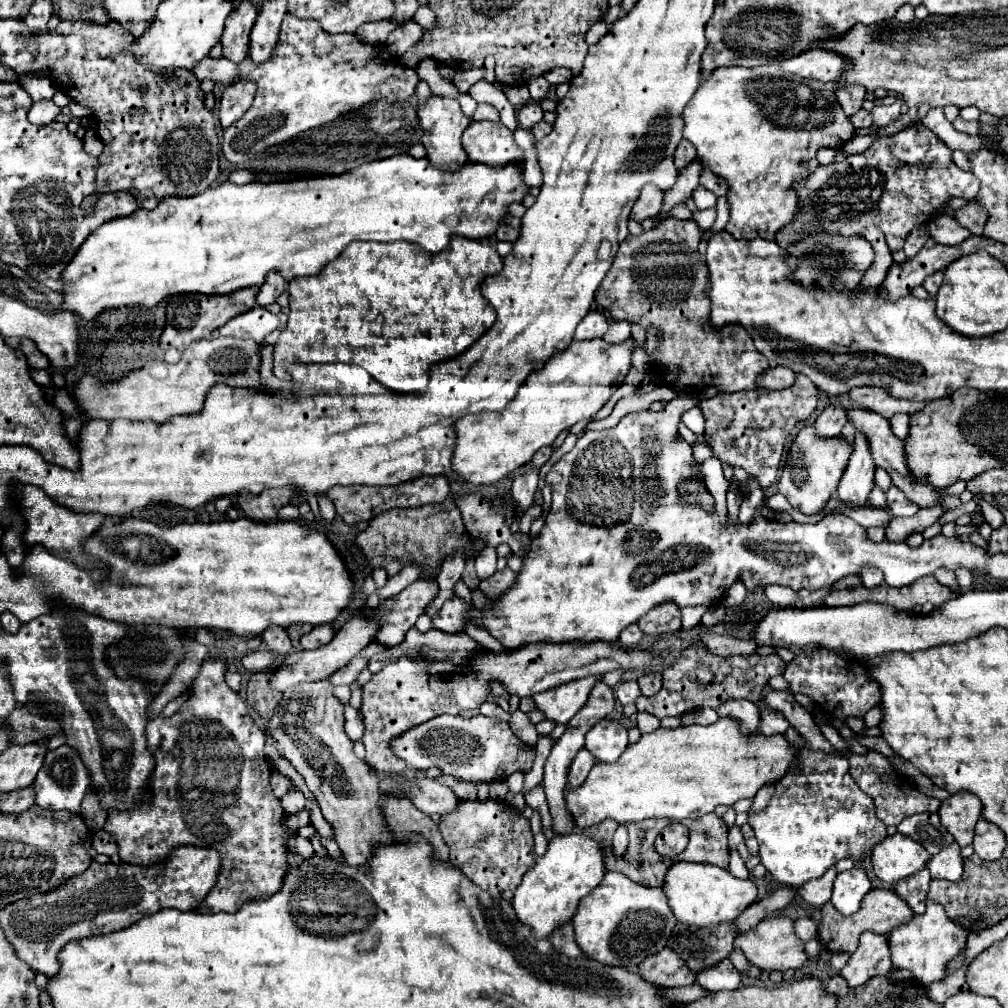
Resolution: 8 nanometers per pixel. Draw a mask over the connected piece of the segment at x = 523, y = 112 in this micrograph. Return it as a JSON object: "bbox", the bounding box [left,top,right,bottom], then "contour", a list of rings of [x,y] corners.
{"bbox":[516,100,542,130],"contour":[[[530,100],[528,104],[524,104],[522,108],[518,108],[518,112],[516,112],[516,118],[518,118],[518,126],[520,128],[526,128],[526,130],[530,130],[536,122],[540,122],[542,120],[542,108],[540,108],[540,104],[538,102],[534,102],[534,100]]]}

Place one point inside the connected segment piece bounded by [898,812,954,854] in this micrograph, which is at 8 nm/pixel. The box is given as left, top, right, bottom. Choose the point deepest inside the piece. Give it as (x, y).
(926, 829)

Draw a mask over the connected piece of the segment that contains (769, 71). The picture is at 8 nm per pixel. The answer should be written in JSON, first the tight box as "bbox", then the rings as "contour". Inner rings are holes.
{"bbox":[684,60,854,240],"contour":[[[772,60],[756,68],[716,68],[712,76],[700,84],[694,98],[684,110],[684,138],[694,144],[702,164],[716,172],[716,176],[720,176],[728,184],[726,198],[730,206],[730,220],[724,230],[736,240],[774,240],[776,232],[790,224],[796,216],[798,192],[794,190],[794,184],[808,178],[808,162],[816,158],[816,152],[820,148],[840,148],[854,136],[854,128],[844,128],[852,126],[852,122],[848,122],[848,116],[838,104],[832,84],[820,80],[802,80],[798,76],[788,74],[778,76],[780,70],[776,66],[778,64],[774,64]]]}

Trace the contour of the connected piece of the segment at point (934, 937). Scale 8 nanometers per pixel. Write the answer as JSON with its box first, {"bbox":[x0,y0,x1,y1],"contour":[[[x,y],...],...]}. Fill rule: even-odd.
{"bbox":[886,898,968,986],"contour":[[[928,898],[924,914],[914,914],[908,922],[898,924],[896,928],[888,932],[886,938],[888,938],[890,952],[892,952],[892,964],[896,968],[910,970],[920,984],[928,986],[932,982],[946,978],[944,968],[948,960],[960,954],[960,950],[966,946],[966,936],[968,932],[946,916],[944,906]]]}

